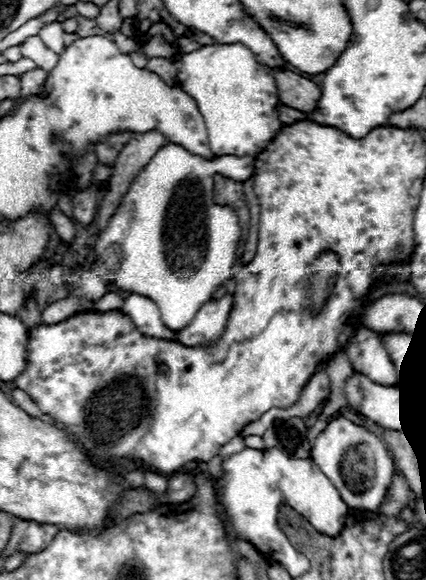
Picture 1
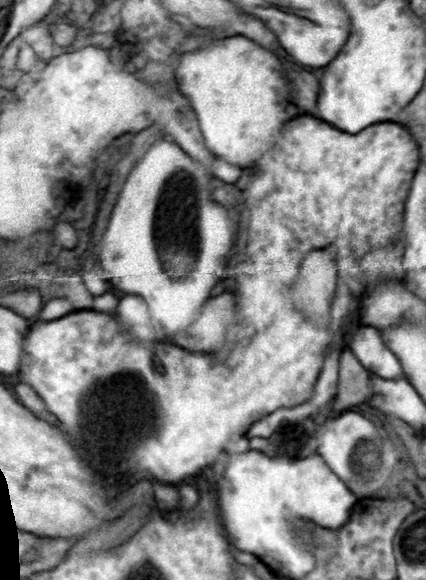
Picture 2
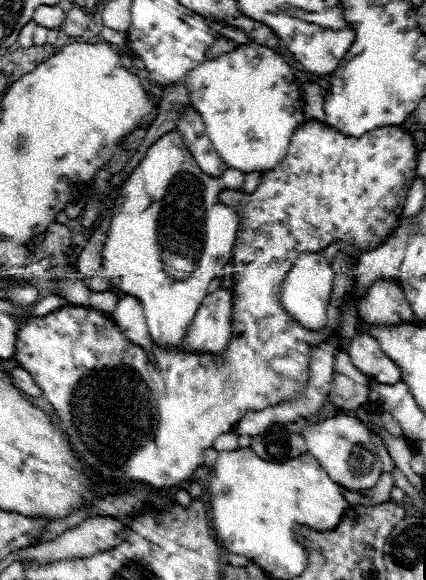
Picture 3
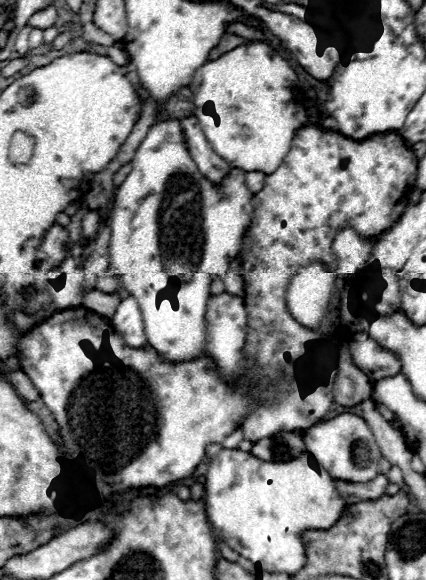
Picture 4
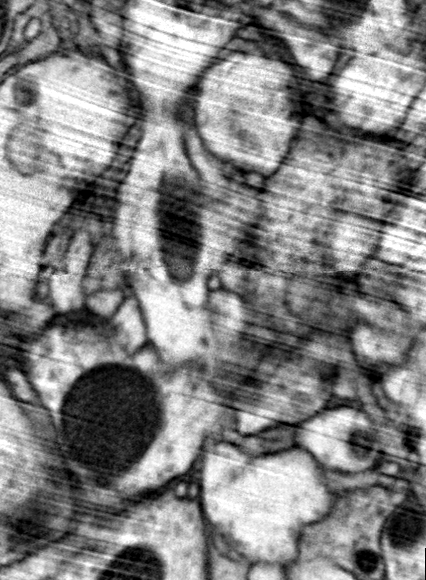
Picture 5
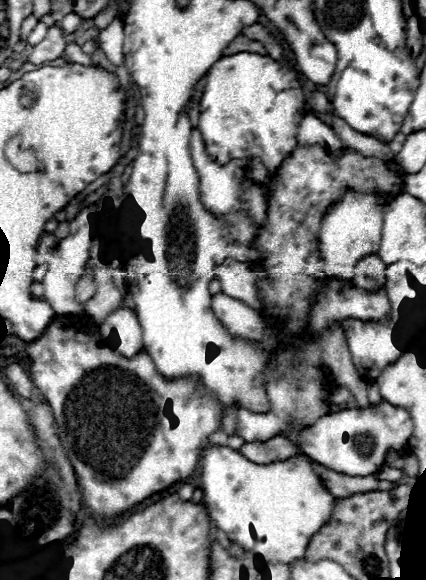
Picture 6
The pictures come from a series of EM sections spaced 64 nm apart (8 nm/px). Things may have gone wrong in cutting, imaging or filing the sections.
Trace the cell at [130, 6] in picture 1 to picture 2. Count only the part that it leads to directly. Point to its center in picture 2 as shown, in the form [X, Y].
[112, 20]

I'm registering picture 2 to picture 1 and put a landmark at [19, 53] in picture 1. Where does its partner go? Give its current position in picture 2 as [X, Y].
[13, 67]

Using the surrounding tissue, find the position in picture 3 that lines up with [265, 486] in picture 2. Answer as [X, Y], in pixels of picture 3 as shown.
[259, 487]

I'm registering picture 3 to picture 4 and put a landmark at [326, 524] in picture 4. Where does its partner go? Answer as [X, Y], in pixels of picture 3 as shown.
[327, 525]

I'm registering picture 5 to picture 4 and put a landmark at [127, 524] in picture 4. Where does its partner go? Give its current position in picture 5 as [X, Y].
[123, 525]

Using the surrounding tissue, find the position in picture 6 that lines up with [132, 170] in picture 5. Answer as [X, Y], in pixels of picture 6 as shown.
[134, 173]

